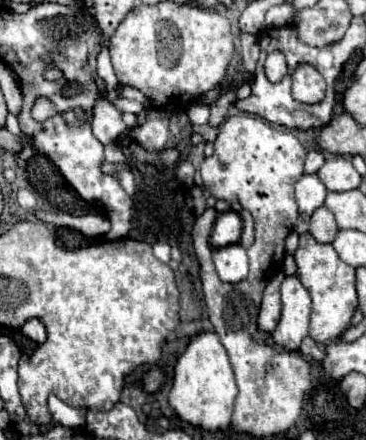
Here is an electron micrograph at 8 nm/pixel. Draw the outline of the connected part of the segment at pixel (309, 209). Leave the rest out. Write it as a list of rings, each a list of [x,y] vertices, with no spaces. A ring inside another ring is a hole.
[[[305,173],[295,183],[295,197],[297,197],[297,205],[299,205],[299,221],[295,225],[297,233],[307,231],[309,217],[317,207],[323,205],[325,195],[327,195],[327,187],[323,187],[323,181],[319,179],[317,173],[311,173],[311,175]]]

